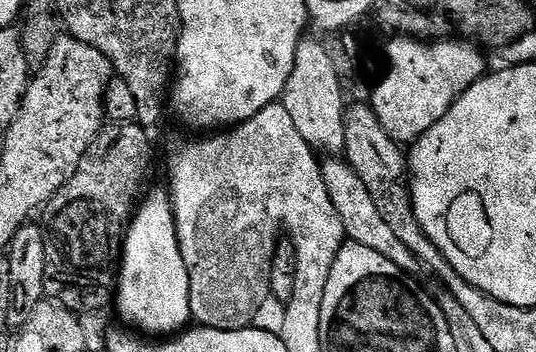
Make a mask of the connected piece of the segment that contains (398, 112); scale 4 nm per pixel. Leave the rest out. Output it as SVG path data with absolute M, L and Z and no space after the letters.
M407 36L391 39L386 46L390 71L378 87L373 87L368 102L380 124L384 124L384 132L394 142L412 144L446 115L467 88L487 73L486 54L469 40L419 40Z

